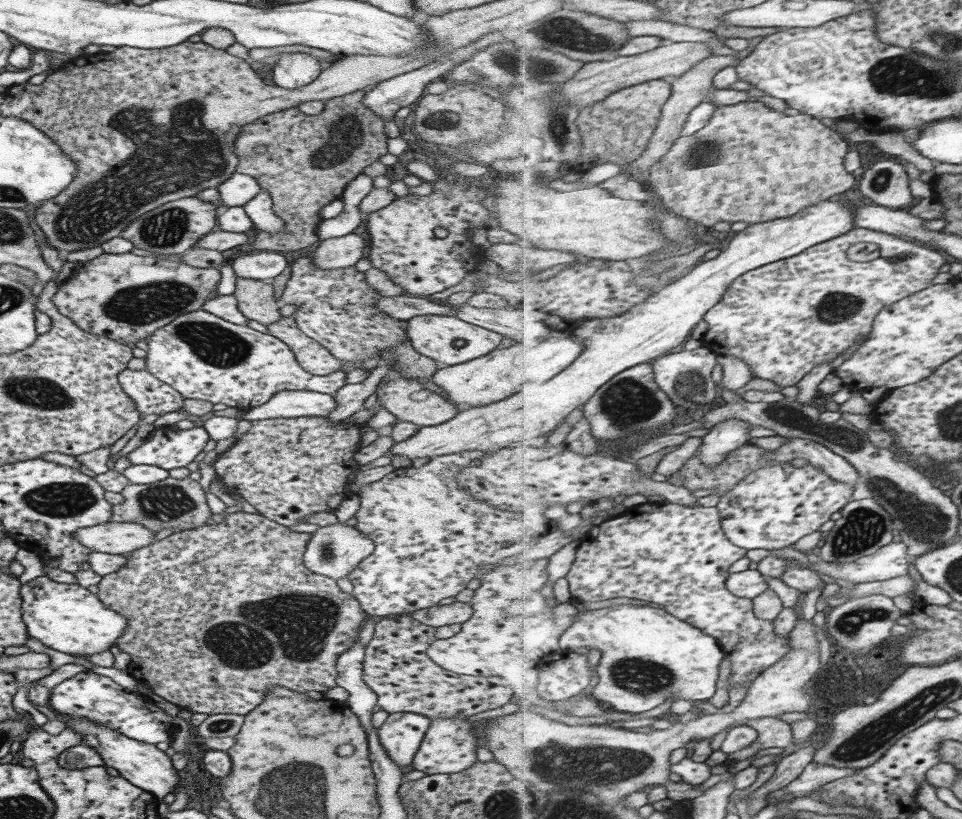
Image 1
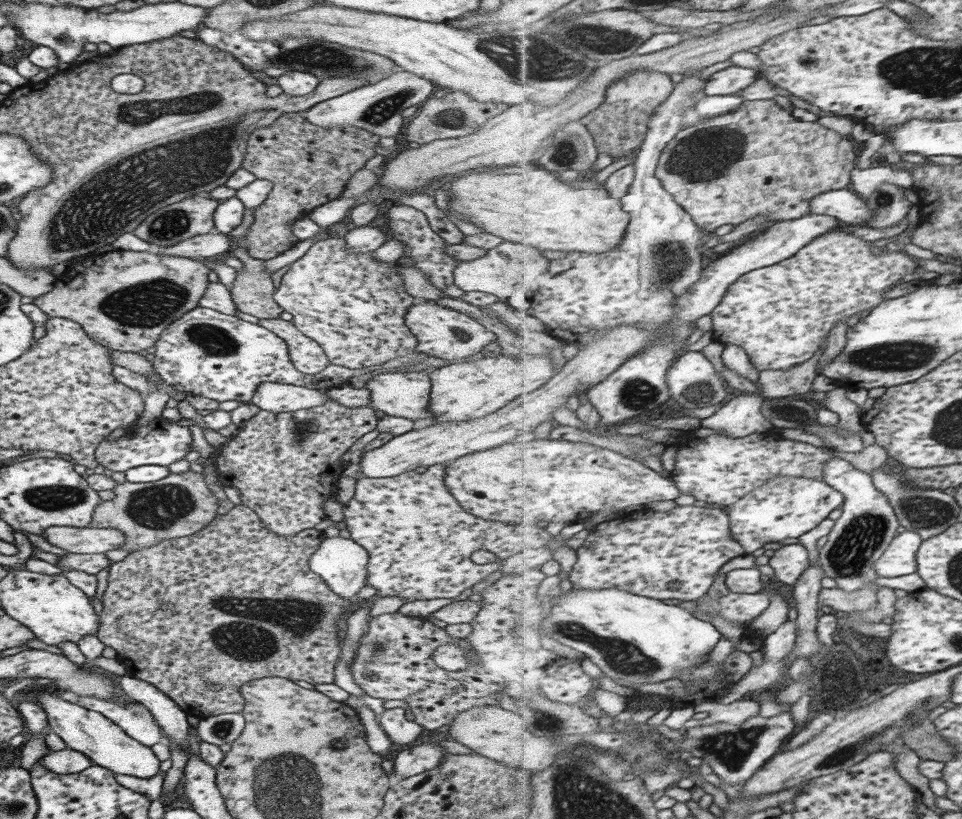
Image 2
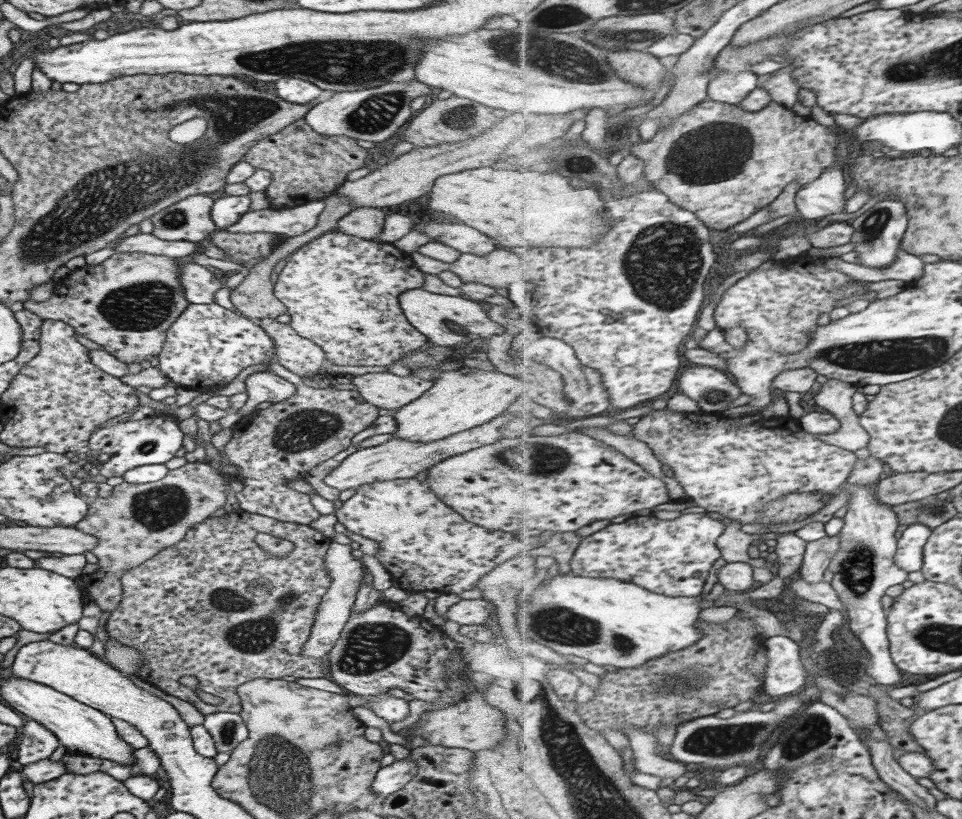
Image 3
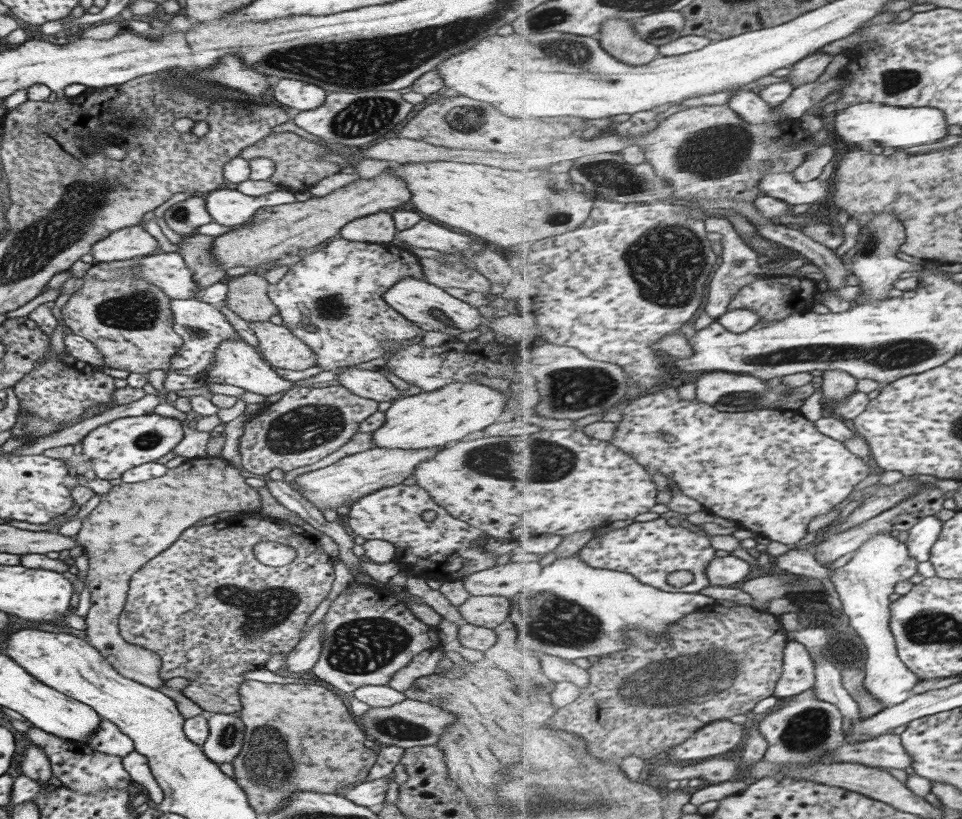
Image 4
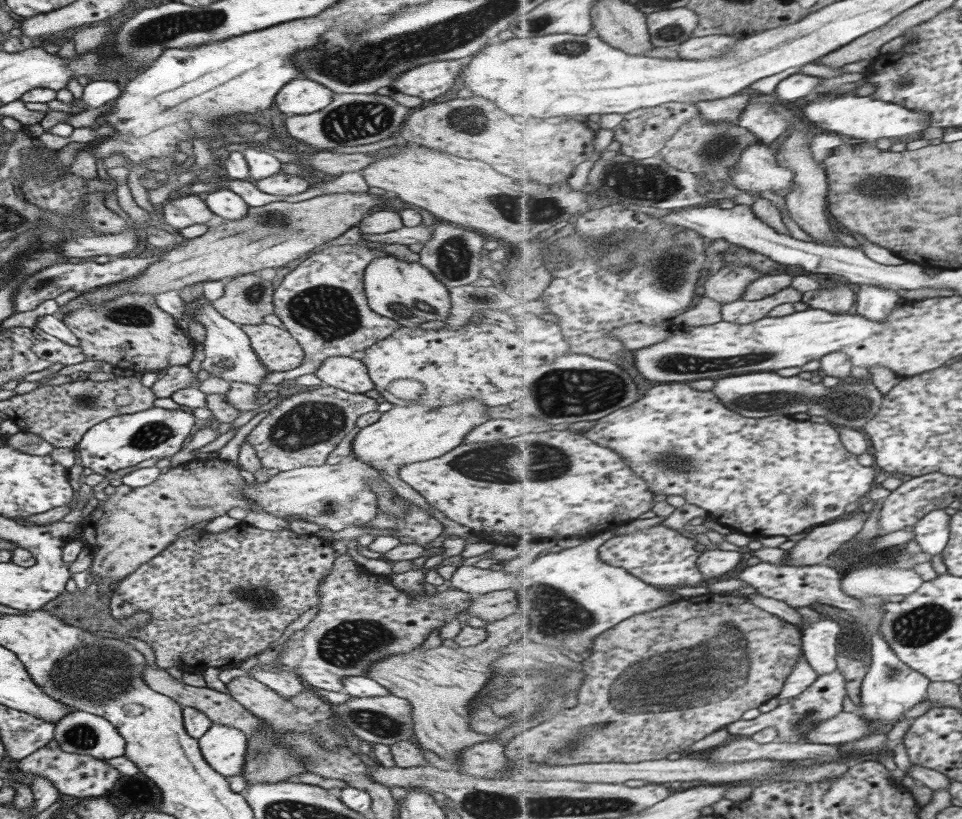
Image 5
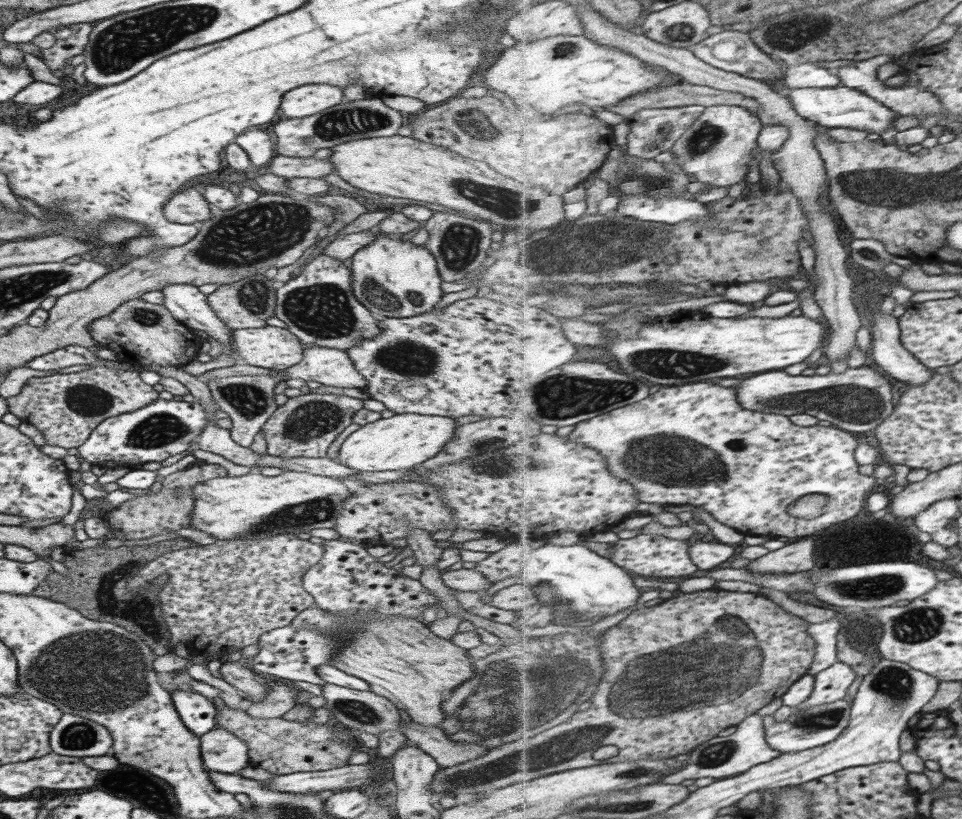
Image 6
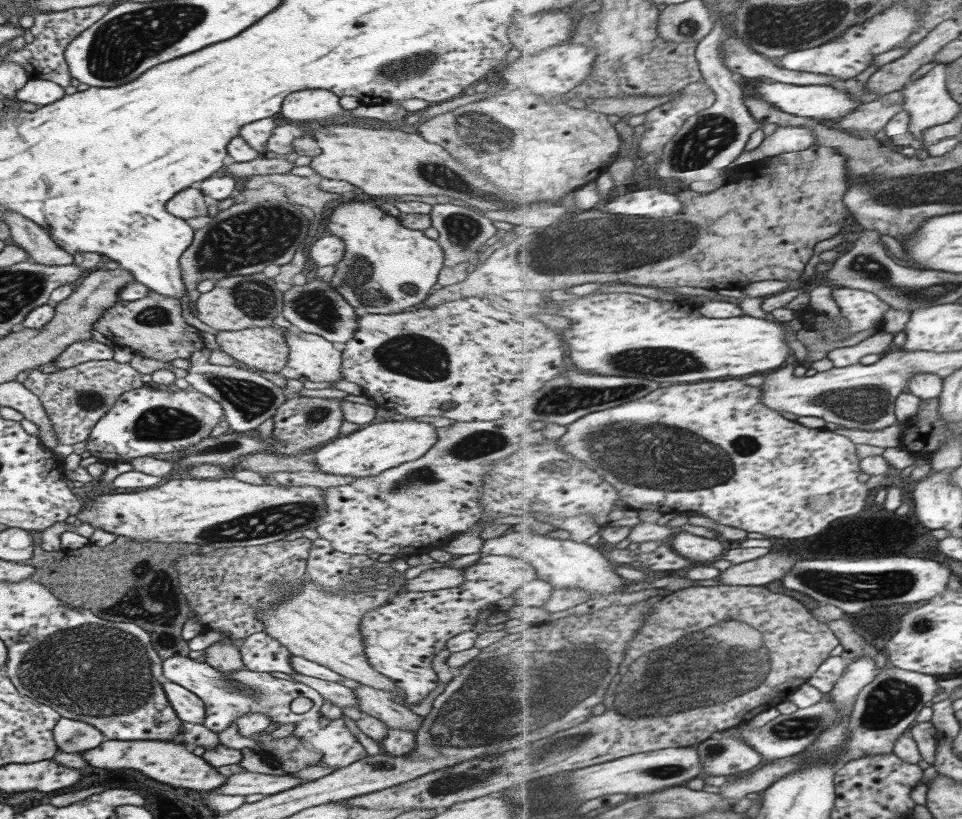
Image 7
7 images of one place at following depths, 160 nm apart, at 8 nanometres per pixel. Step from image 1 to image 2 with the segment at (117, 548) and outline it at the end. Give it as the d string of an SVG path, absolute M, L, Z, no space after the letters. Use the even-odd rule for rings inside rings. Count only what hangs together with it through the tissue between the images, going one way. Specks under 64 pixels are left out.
M50 526L42 530L42 537L57 548L73 554L99 554L120 548L124 541L116 528L73 528Z

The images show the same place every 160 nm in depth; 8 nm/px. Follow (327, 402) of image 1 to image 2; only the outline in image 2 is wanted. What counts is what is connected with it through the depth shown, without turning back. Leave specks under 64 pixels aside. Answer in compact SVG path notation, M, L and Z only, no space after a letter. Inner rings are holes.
M260 382L249 402L267 412L283 413L311 408L323 404L327 399L323 391L311 390L294 384Z

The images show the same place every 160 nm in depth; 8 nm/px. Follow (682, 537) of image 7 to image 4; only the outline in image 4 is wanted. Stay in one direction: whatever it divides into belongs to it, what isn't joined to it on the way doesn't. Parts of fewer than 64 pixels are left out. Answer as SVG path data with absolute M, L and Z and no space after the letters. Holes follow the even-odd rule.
M730 554L715 557L708 567L707 577L713 586L735 586L747 581L751 574L751 566L747 560Z

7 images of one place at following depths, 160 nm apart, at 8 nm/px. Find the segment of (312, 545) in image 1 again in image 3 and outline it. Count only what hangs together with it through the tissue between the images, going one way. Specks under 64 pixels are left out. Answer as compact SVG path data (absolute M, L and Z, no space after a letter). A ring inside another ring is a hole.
M330 541L326 553L323 554L323 567L331 577L330 585L326 593L321 597L319 606L314 614L314 619L307 640L302 644L300 654L307 658L325 656L331 650L339 636L339 631L347 622L352 604L356 599L356 592L360 582L365 578L365 572L369 565L361 563L353 556L353 550L349 545L343 545Z

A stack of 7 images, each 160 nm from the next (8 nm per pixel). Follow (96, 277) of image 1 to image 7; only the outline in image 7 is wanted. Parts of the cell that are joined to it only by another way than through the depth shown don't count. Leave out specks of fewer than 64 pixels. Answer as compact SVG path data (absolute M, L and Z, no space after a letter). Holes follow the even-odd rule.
M149 290L147 296L141 298L141 300L131 302L118 300L115 302L115 306L107 308L101 314L101 318L93 324L92 328L111 340L114 346L129 347L135 355L164 363L169 363L175 359L189 359L195 351L204 349L204 340L199 337L200 332L193 328L193 326L185 324L183 316L181 316L181 304L179 300L155 294L153 290Z

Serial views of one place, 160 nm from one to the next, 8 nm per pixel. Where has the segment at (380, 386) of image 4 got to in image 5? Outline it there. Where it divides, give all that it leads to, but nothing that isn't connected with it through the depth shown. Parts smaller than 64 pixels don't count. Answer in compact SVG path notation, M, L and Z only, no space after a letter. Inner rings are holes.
M329 356L314 370L320 382L351 394L363 394L374 388L365 365L354 356Z

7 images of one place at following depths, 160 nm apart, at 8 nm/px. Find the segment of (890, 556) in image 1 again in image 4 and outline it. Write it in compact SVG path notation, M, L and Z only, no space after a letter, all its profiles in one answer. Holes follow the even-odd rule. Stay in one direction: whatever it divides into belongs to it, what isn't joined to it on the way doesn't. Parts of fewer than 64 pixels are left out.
M929 515L922 518L911 530L907 530L908 536L904 544L909 550L909 556L913 556L920 563L929 561L944 523L937 515Z

